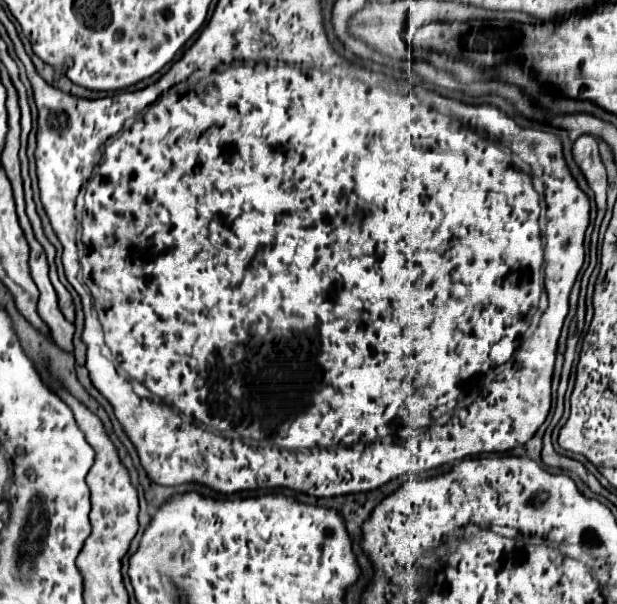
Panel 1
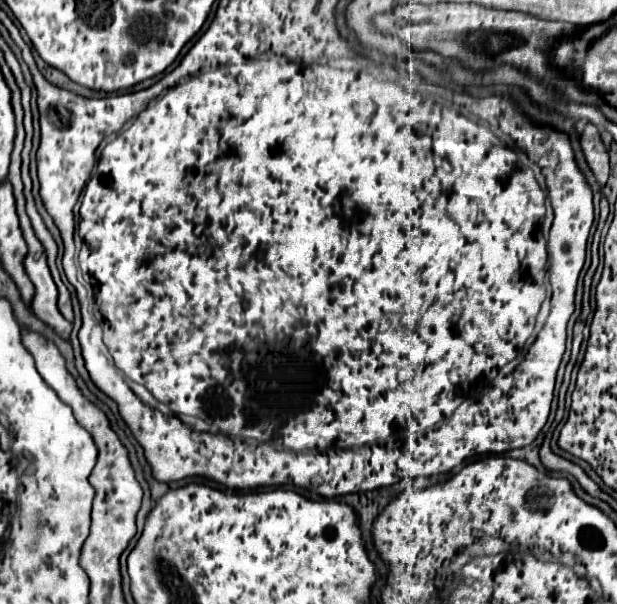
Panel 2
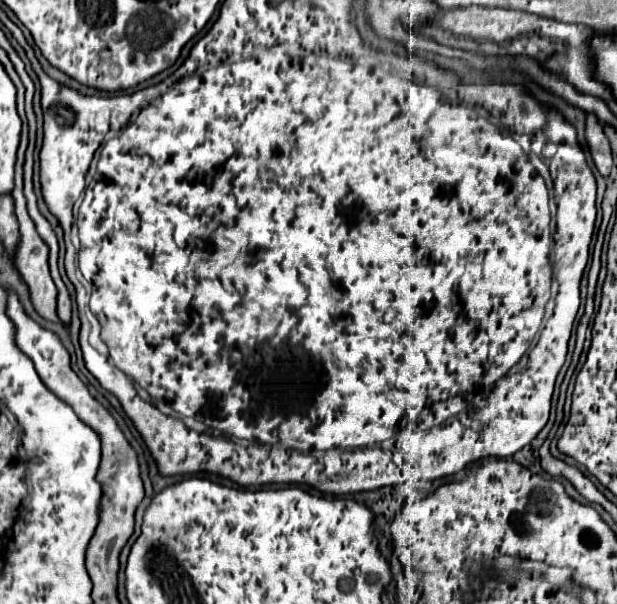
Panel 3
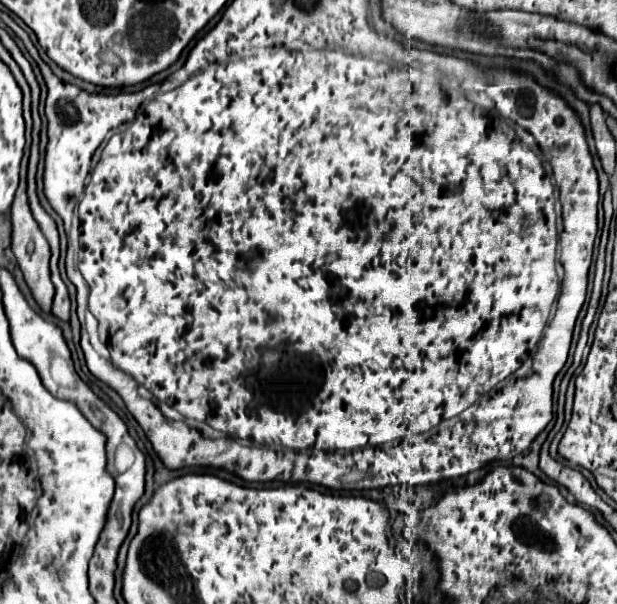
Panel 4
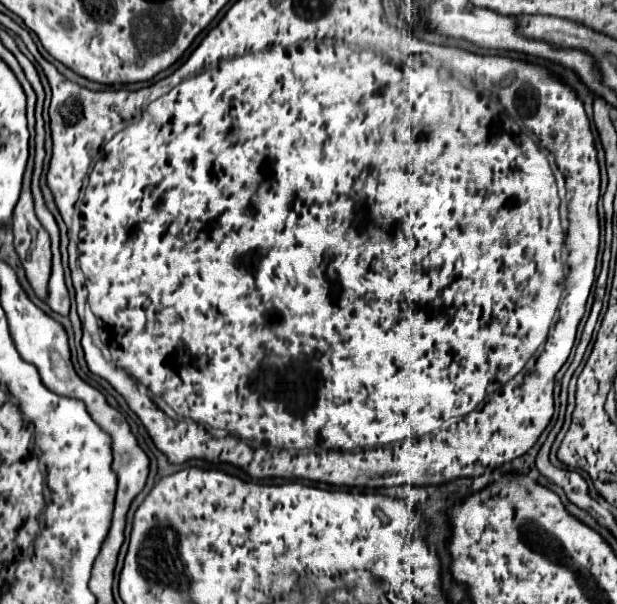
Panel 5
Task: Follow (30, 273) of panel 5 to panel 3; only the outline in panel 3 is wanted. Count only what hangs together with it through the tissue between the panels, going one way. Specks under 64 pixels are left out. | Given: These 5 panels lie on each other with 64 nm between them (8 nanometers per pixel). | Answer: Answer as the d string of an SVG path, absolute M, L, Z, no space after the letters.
M22 158L16 160L16 170L14 170L14 190L12 190L12 198L14 198L14 206L16 206L16 216L18 216L18 224L20 224L20 246L18 246L18 254L16 254L16 268L22 274L22 280L28 284L30 288L30 298L34 304L34 310L44 318L50 320L54 324L62 324L62 320L56 314L56 284L52 282L50 270L48 270L48 246L44 244L44 240L38 236L32 218L26 212L26 198L22 194Z

